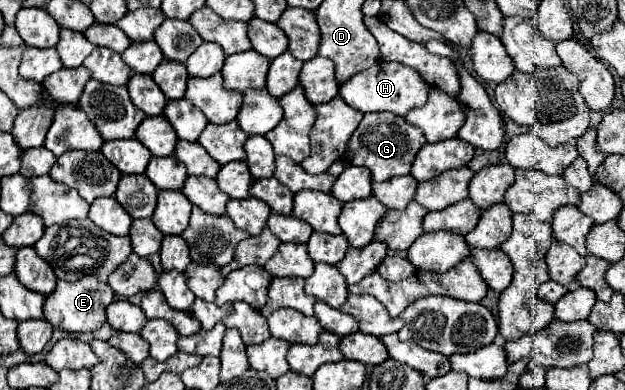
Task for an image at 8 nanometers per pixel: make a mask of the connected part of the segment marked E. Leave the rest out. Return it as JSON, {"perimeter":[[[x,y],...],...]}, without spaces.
{"perimeter":[[[83,276],[75,282],[57,280],[57,288],[47,296],[43,306],[43,318],[53,324],[55,328],[67,330],[67,332],[93,332],[103,326],[107,320],[105,308],[113,302],[115,292],[107,282],[101,282],[97,276]]]}

